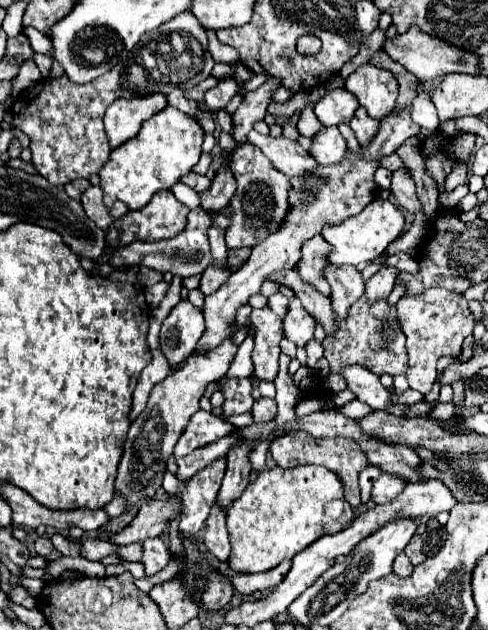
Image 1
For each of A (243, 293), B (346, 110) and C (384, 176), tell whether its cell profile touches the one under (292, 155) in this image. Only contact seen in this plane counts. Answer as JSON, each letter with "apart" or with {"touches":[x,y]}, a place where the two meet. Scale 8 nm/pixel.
{"A":{"touches":[306,175]},"B":"apart","C":"apart"}

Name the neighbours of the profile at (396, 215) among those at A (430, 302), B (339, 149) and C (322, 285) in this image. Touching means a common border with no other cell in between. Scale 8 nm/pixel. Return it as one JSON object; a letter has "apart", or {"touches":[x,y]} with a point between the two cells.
{"A":"apart","B":"apart","C":{"touches":[330,250]}}

